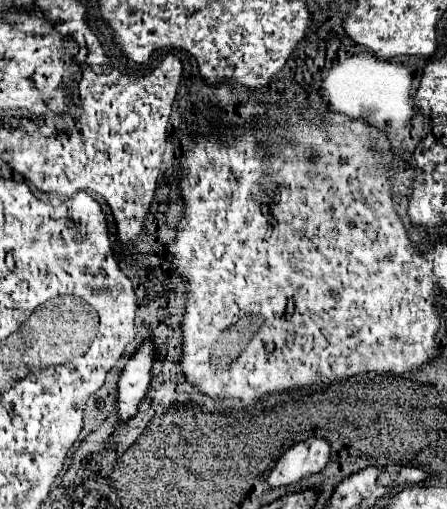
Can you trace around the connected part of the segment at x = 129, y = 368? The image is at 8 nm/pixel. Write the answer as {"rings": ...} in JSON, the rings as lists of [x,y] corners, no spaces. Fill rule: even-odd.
{"rings":[[[147,341],[139,347],[137,355],[125,365],[121,379],[119,379],[119,417],[121,421],[127,421],[137,413],[139,401],[147,393],[149,377],[151,377],[151,361],[153,361],[153,343]]]}

